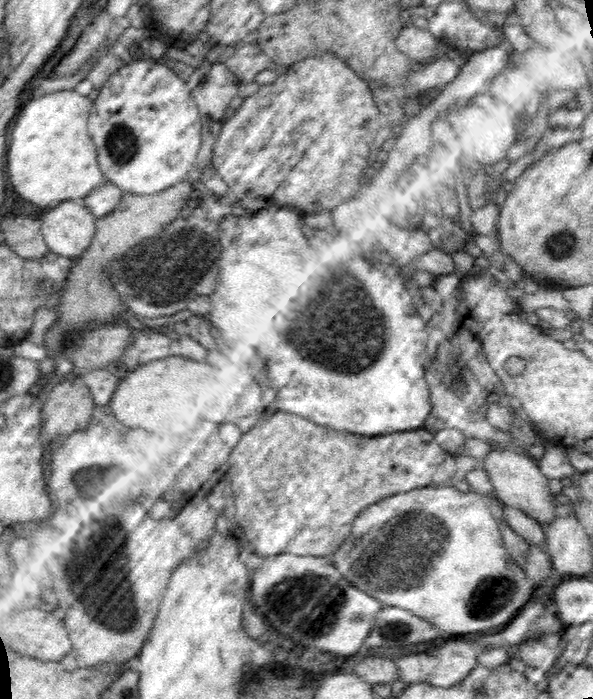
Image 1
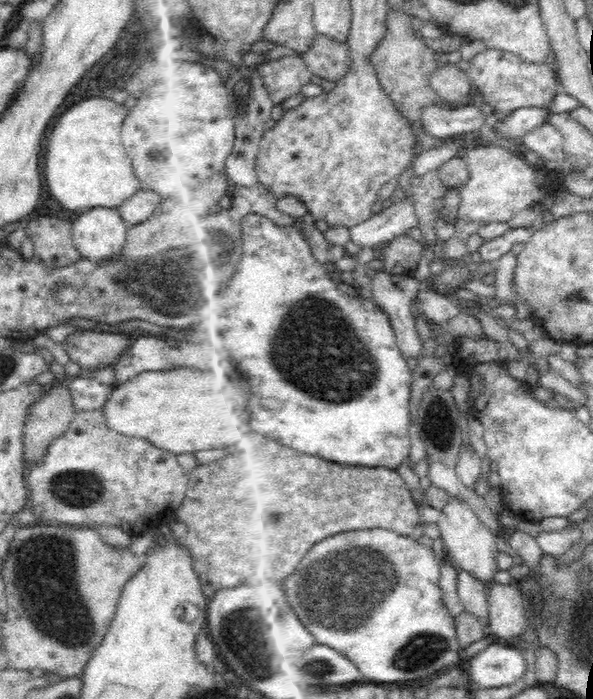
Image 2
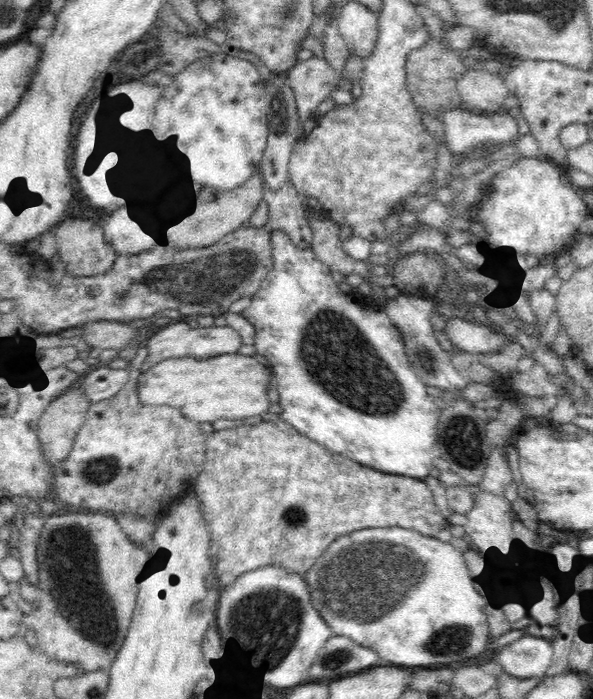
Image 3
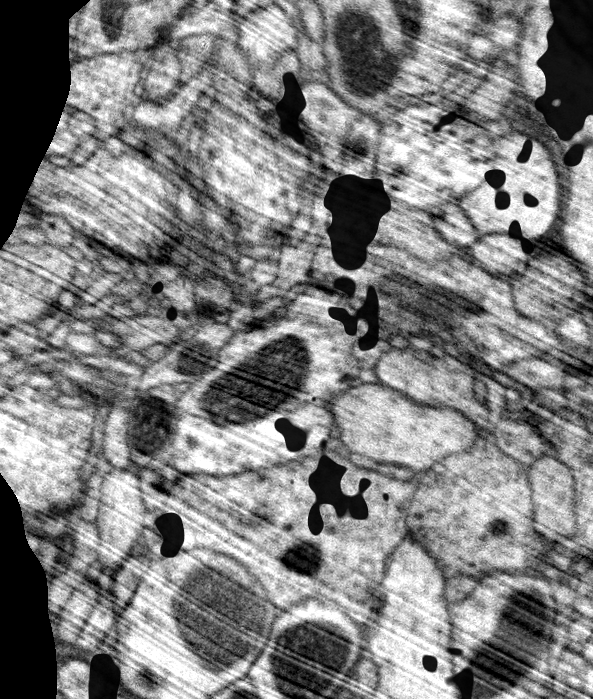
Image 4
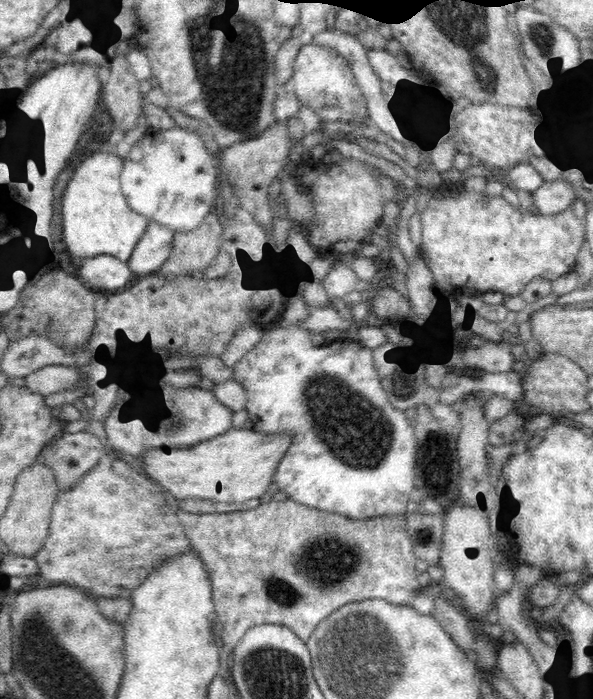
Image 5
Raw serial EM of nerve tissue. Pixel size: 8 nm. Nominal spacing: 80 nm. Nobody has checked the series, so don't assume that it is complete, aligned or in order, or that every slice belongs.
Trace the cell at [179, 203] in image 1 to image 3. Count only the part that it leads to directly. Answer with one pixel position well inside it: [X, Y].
[211, 218]

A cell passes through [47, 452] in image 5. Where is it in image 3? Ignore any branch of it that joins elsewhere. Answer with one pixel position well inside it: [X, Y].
[102, 383]

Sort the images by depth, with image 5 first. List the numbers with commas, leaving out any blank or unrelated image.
5, 4, 3, 2, 1

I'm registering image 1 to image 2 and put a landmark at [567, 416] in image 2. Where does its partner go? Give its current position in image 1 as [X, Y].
[577, 349]

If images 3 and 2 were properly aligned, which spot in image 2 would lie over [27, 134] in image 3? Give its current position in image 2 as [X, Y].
[6, 140]

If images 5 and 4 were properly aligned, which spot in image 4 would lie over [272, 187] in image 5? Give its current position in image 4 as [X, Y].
[318, 156]

